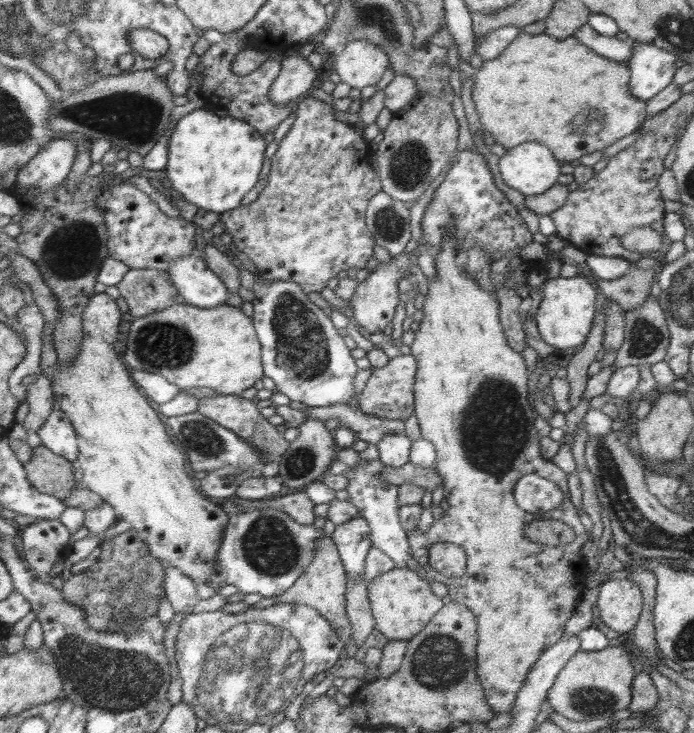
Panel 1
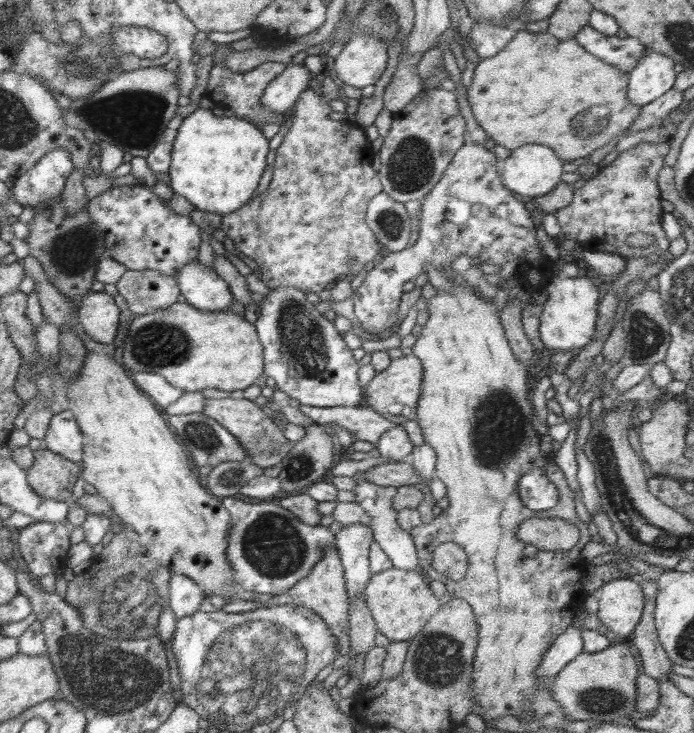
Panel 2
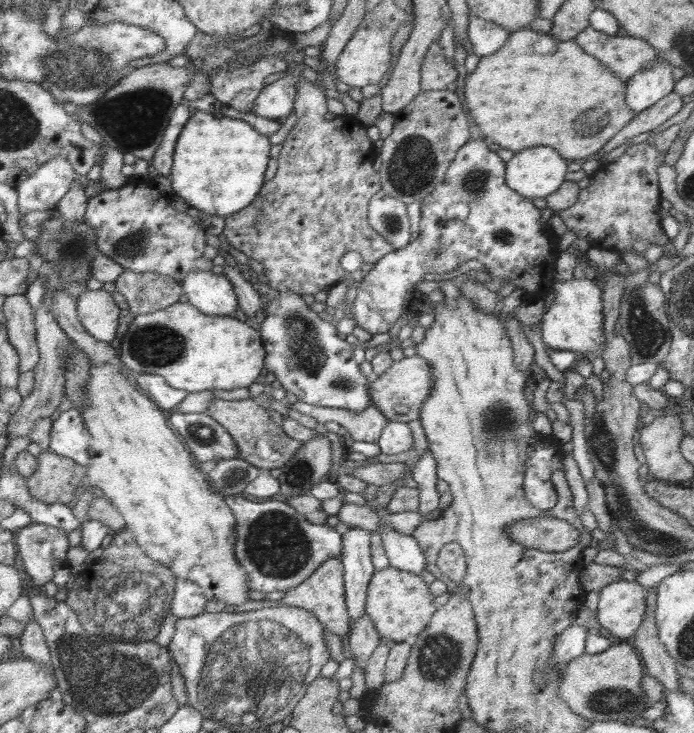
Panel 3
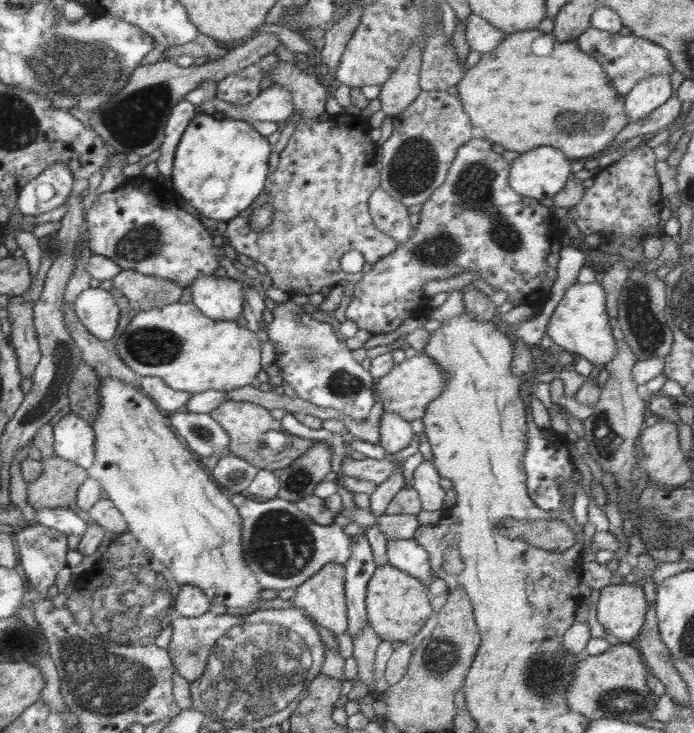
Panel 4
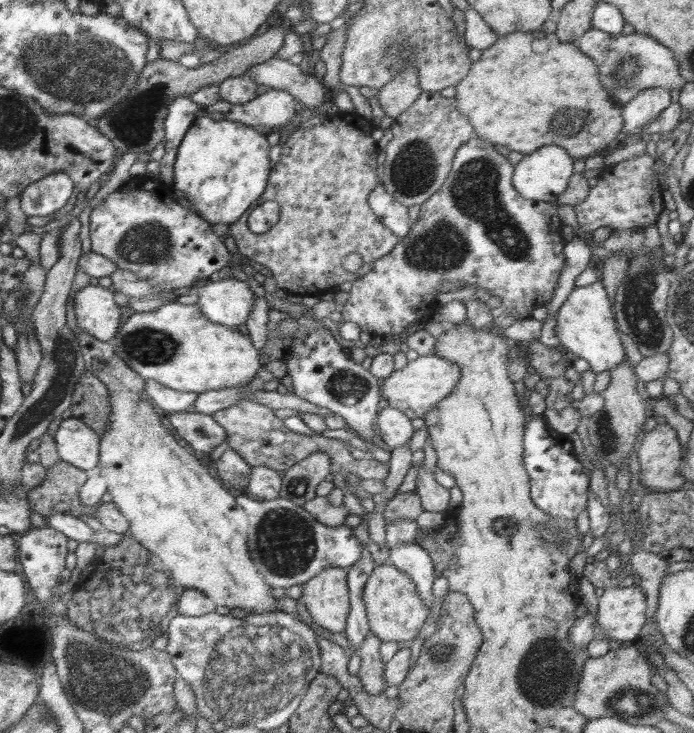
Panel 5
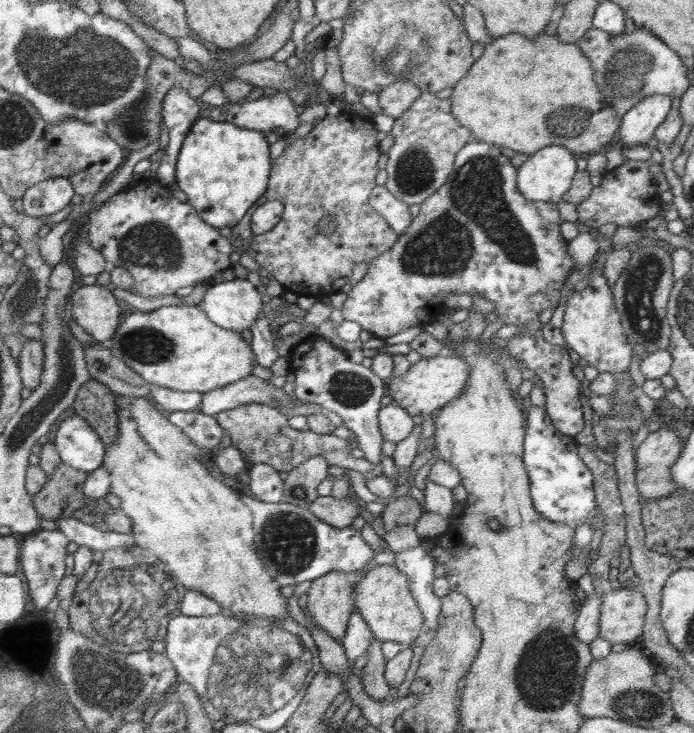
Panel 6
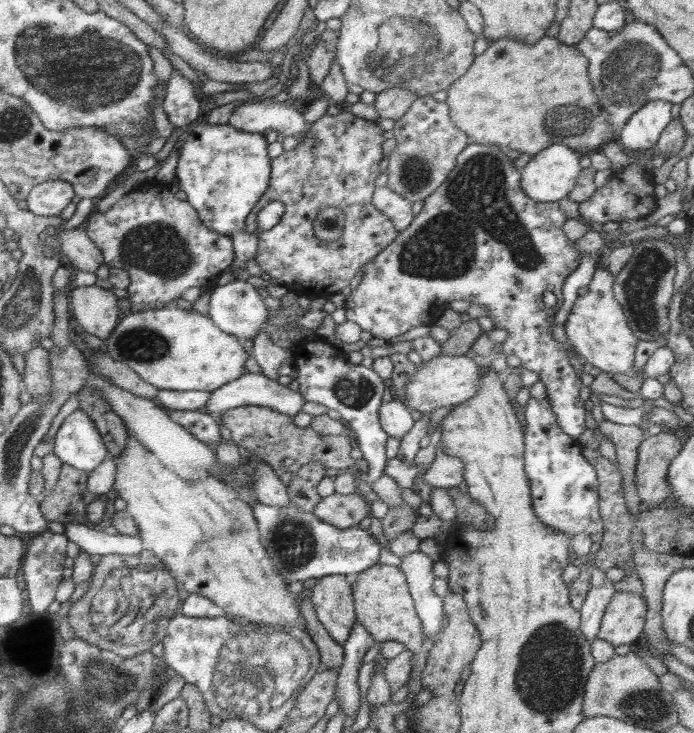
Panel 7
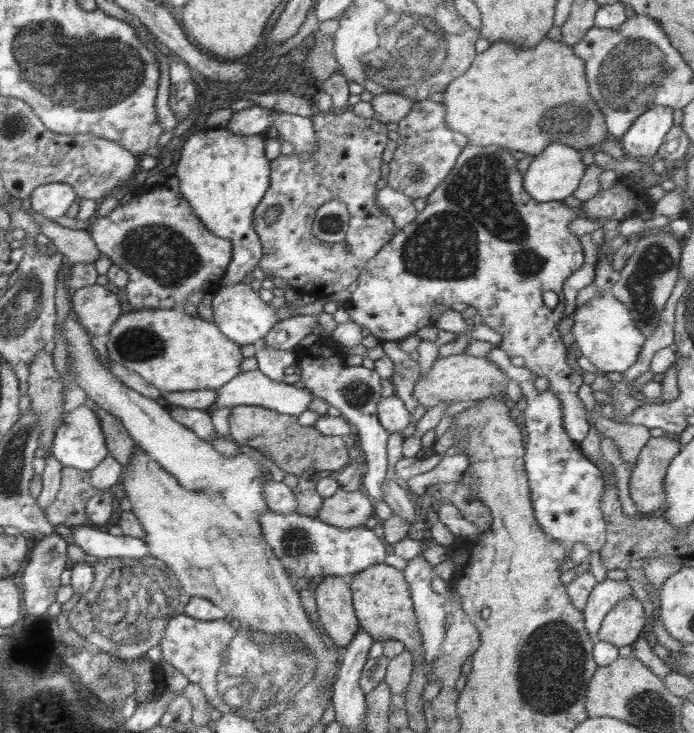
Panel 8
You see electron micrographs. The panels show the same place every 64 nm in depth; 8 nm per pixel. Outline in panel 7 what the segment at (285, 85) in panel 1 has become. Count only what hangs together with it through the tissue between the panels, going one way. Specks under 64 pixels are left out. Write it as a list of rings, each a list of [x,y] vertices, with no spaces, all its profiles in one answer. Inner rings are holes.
[[[270,99],[256,103],[248,101],[235,107],[228,124],[248,133],[262,134],[266,130],[275,130],[281,134],[281,138],[298,136],[299,141],[306,138],[312,128],[312,124],[304,120],[303,113]]]

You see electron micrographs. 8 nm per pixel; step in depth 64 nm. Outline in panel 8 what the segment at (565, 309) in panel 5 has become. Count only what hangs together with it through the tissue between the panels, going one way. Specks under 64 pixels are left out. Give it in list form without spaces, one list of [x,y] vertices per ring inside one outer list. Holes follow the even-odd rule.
[[[601,257],[596,265],[593,280],[598,294],[585,305],[575,308],[571,330],[578,354],[588,358],[600,373],[619,372],[622,375],[638,360],[638,352],[642,350],[646,336],[640,333],[638,326],[634,326],[634,319],[624,303],[612,294],[612,285],[618,280],[620,280],[620,271],[614,269],[610,260]]]

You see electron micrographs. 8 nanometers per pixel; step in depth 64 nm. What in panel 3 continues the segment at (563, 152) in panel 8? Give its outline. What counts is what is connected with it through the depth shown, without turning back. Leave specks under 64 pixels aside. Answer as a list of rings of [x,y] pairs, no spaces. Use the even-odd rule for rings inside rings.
[[[550,146],[518,151],[506,162],[505,183],[526,200],[544,200],[565,181],[568,162]]]

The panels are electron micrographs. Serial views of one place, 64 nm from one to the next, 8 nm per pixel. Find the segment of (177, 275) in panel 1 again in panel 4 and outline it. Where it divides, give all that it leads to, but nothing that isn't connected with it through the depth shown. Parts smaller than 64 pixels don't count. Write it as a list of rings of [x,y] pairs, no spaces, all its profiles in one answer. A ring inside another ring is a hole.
[[[200,276],[190,282],[186,291],[192,296],[192,303],[198,310],[212,320],[226,320],[226,322],[236,322],[242,312],[244,312],[244,289],[242,283],[230,277],[216,278],[215,276]]]

